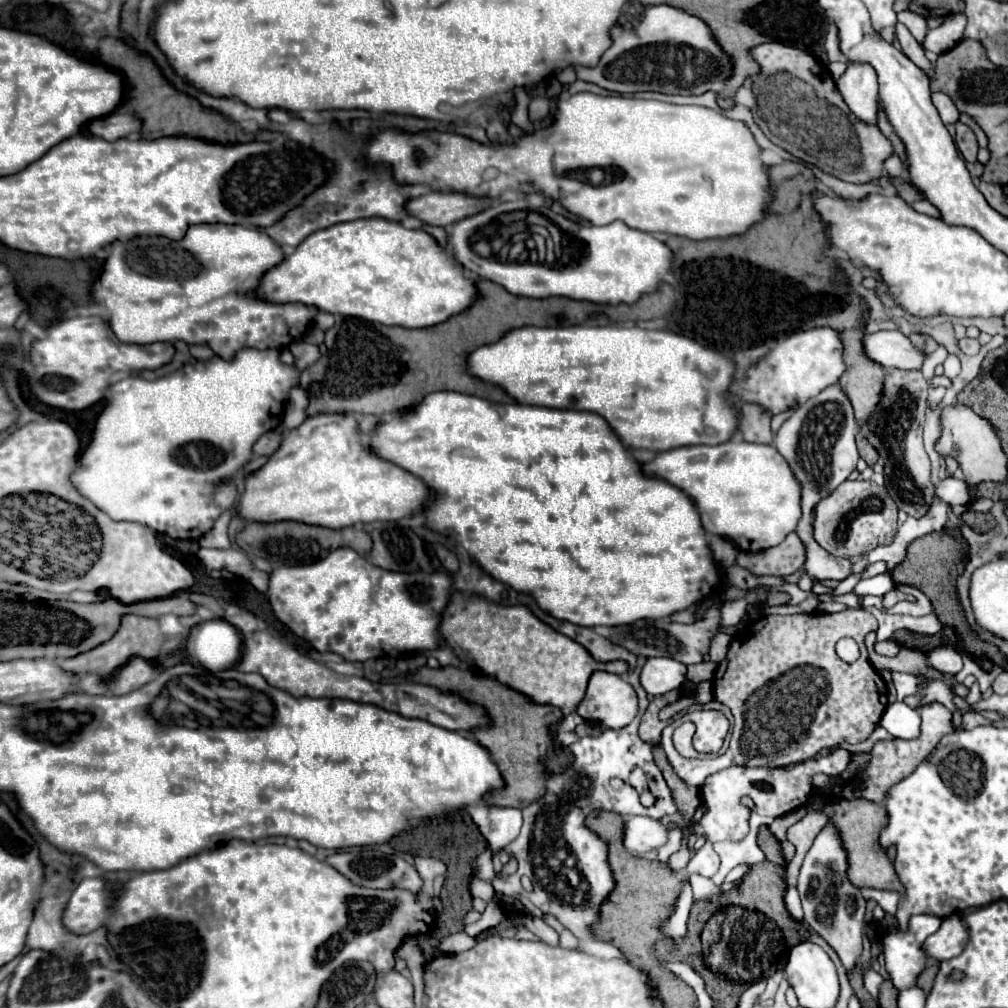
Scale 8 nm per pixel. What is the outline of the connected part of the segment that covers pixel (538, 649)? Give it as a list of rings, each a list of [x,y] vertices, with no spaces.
[[[456,591],[450,595],[450,601],[442,613],[438,625],[440,637],[460,659],[474,661],[474,665],[486,675],[502,685],[526,695],[532,703],[538,705],[554,705],[564,717],[574,713],[580,701],[584,699],[588,679],[594,671],[608,671],[622,675],[628,669],[624,661],[598,663],[590,657],[590,653],[568,639],[566,635],[554,631],[540,619],[536,619],[526,607],[502,607],[490,605],[486,599],[478,595],[466,597]]]

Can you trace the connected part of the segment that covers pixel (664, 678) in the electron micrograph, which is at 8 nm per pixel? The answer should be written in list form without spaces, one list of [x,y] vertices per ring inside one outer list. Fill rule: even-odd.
[[[670,657],[648,659],[640,671],[640,685],[652,697],[682,687],[684,679],[686,679],[686,665]]]

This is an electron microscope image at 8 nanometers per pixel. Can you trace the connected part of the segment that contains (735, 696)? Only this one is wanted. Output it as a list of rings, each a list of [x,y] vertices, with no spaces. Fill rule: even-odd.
[[[844,609],[840,613],[814,613],[814,615],[768,615],[768,617],[760,617],[756,623],[752,623],[750,627],[738,631],[730,643],[730,649],[728,649],[728,655],[726,659],[718,665],[716,673],[714,673],[714,697],[718,701],[722,701],[726,707],[730,707],[732,715],[734,715],[734,729],[732,729],[732,739],[730,739],[730,747],[724,755],[720,757],[714,757],[714,759],[684,759],[676,753],[674,745],[672,745],[672,731],[682,723],[682,719],[670,723],[664,731],[662,731],[662,749],[674,769],[674,773],[684,781],[686,787],[700,787],[704,783],[704,779],[710,775],[710,773],[716,773],[720,769],[726,769],[730,765],[742,765],[742,767],[784,767],[784,765],[790,765],[790,763],[802,763],[802,761],[808,761],[810,757],[814,757],[818,751],[822,749],[830,749],[830,747],[836,747],[840,743],[858,743],[858,741],[864,741],[872,731],[874,731],[874,725],[880,721],[886,705],[888,705],[888,691],[886,691],[886,685],[882,681],[882,677],[874,671],[874,667],[870,665],[868,661],[868,653],[866,653],[866,647],[864,647],[864,635],[870,633],[870,631],[876,631],[876,619],[866,611],[866,609]],[[842,637],[852,637],[858,647],[860,647],[860,659],[854,661],[854,663],[844,663],[836,651],[834,651],[834,645],[842,639]],[[786,673],[786,681],[778,681],[782,675]]]

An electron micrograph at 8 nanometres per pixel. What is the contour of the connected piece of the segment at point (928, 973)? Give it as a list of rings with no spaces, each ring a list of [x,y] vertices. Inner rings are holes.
[[[932,965],[932,967],[928,967],[926,971],[922,971],[920,973],[920,977],[918,977],[918,981],[916,981],[916,985],[928,995],[930,993],[930,989],[932,989],[932,983],[934,983],[934,975],[936,975],[936,969],[938,969],[938,965]]]

